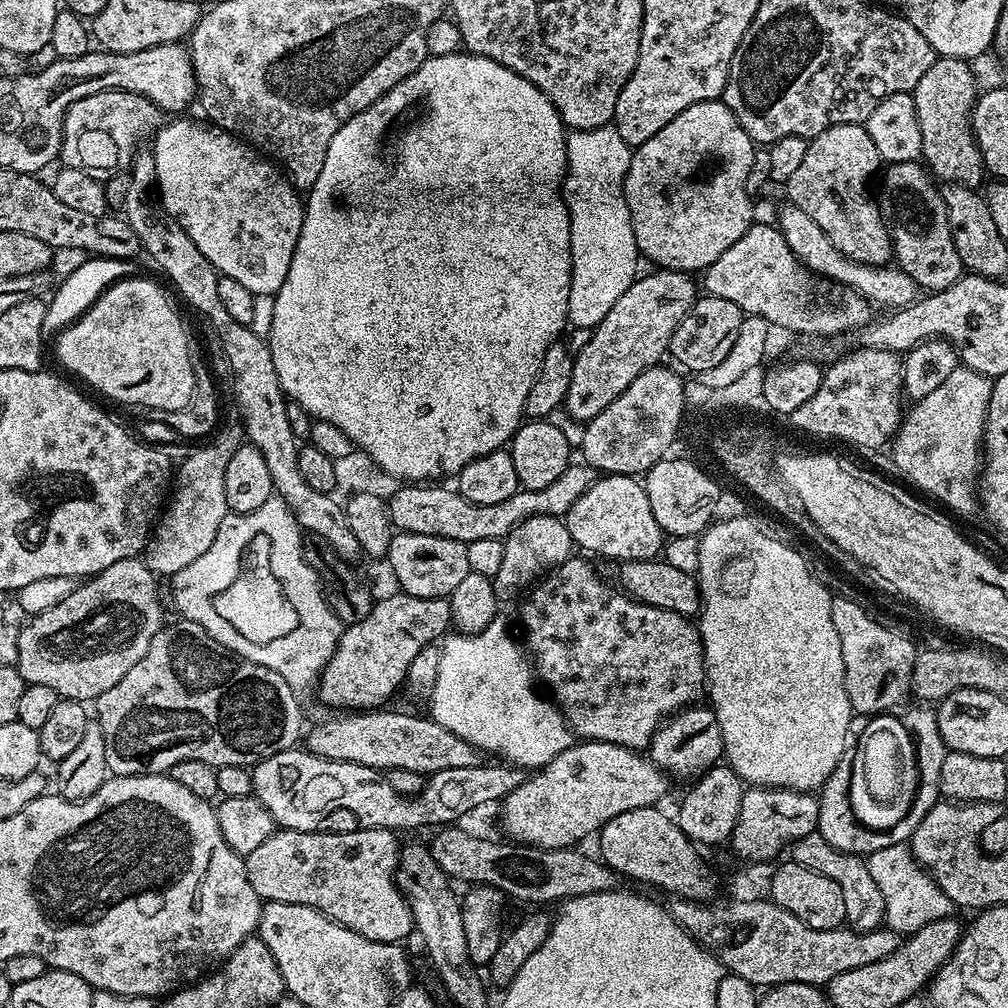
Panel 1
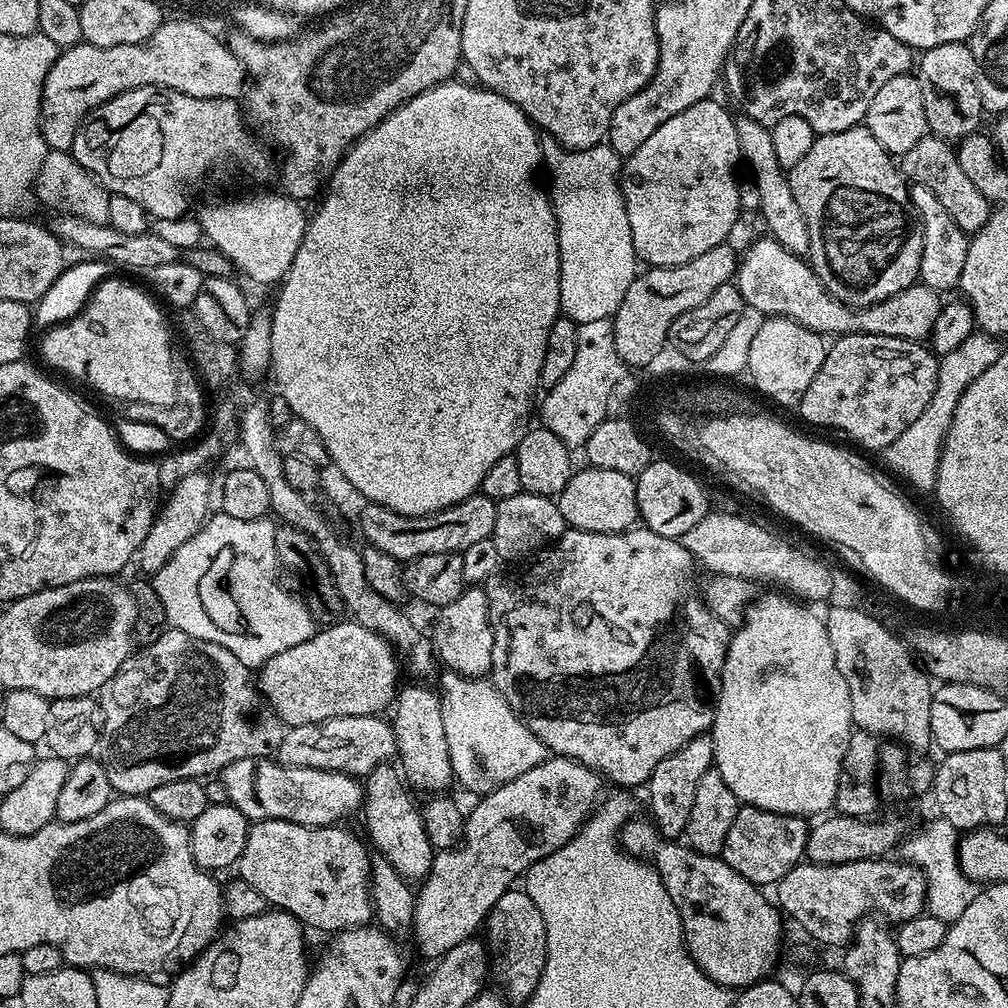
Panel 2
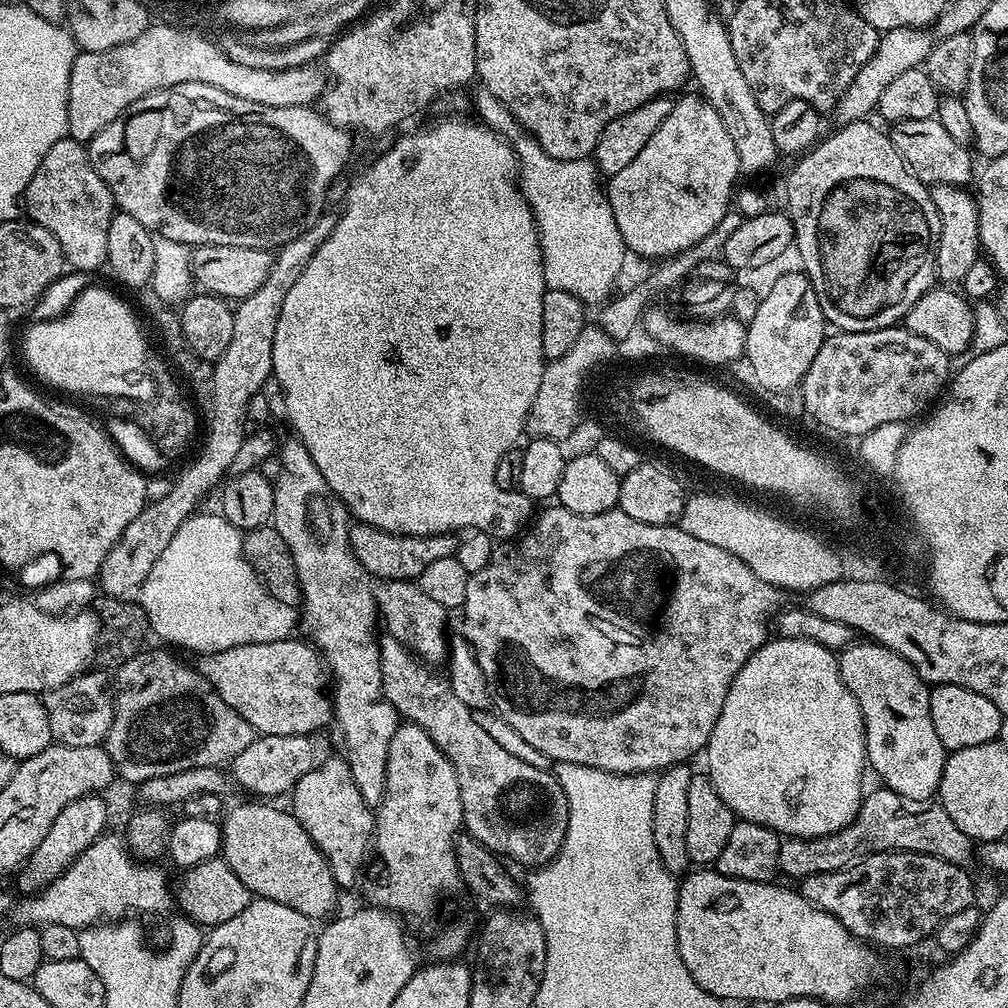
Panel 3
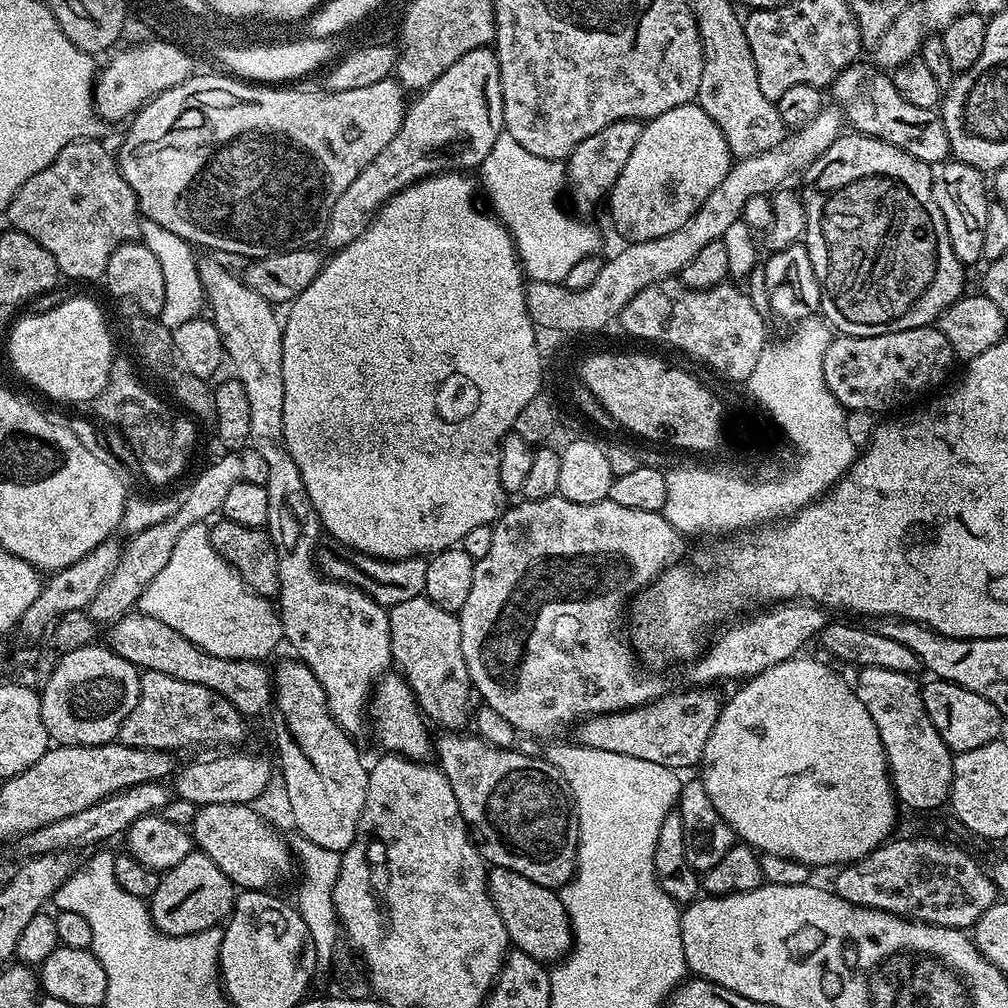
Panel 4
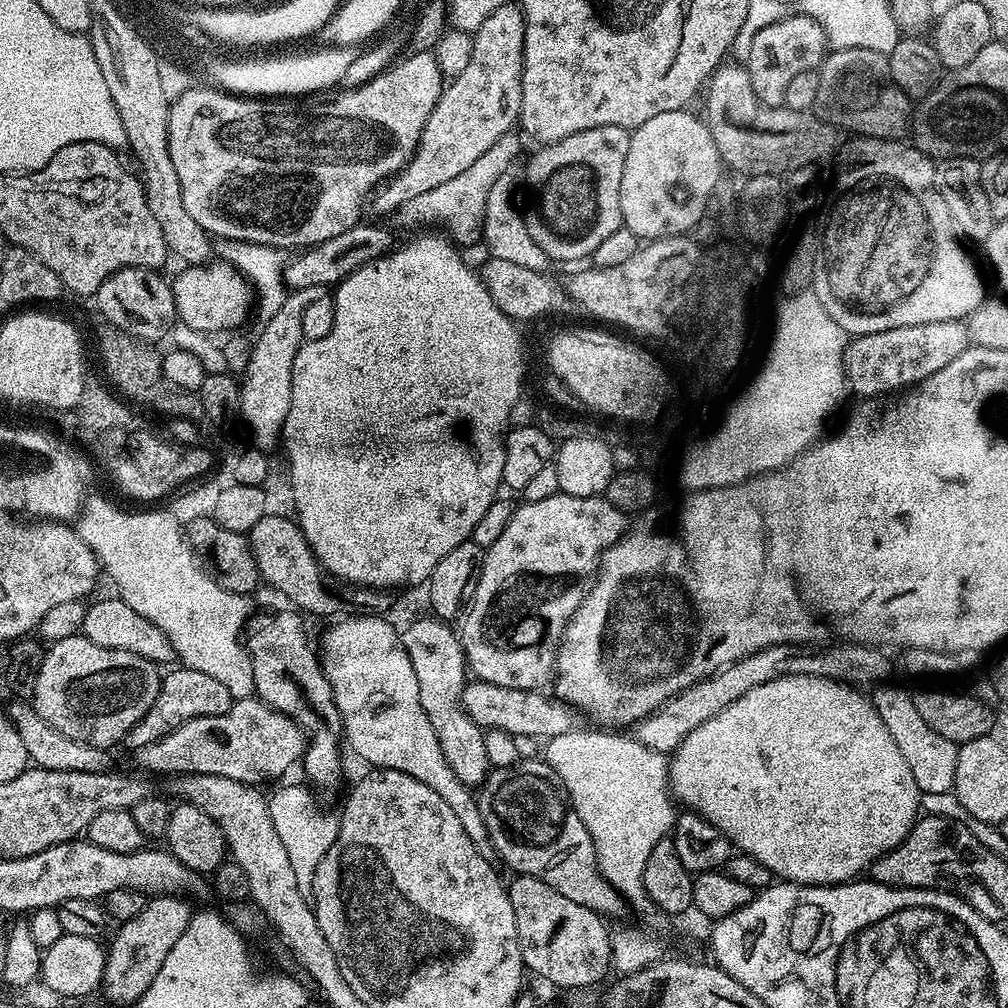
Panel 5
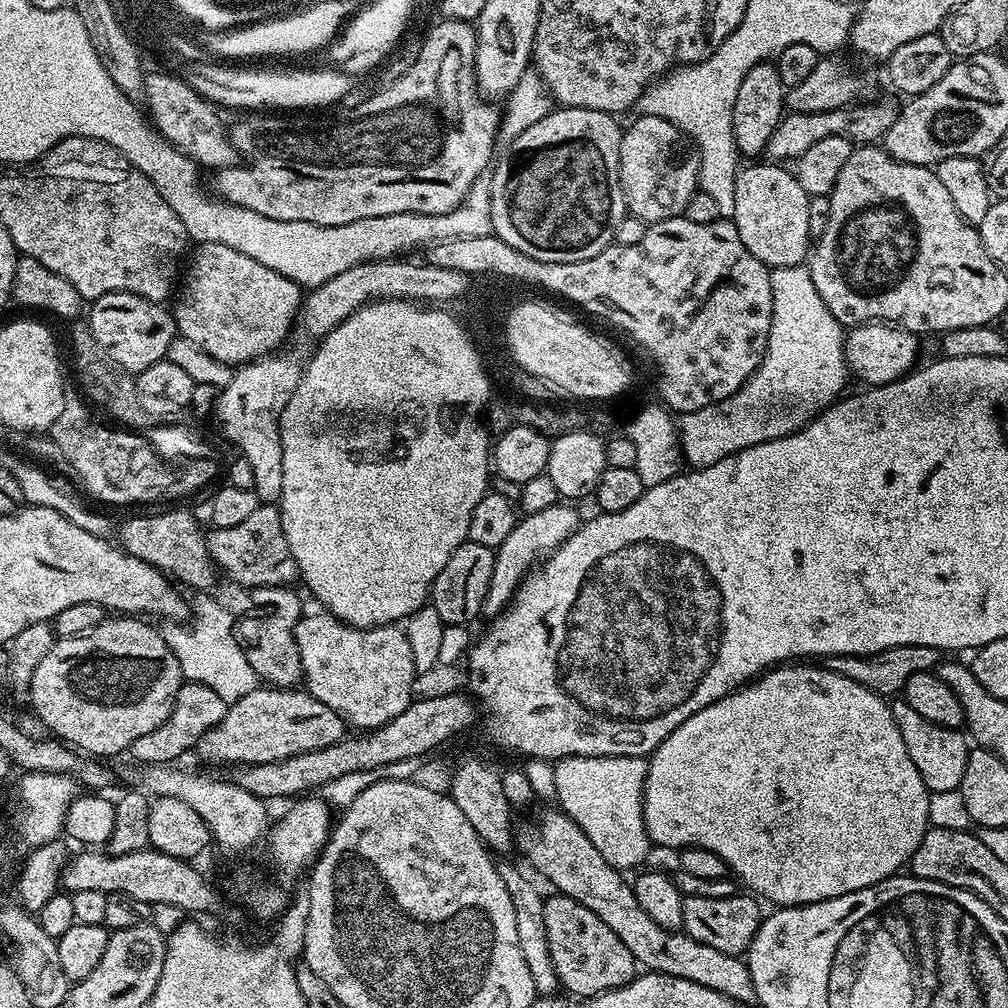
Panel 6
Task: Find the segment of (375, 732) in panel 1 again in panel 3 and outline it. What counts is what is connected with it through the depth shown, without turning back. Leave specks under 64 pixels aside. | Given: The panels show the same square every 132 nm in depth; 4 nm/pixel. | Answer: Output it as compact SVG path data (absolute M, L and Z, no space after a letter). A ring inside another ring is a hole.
M313 734L310 736L261 736L257 735L255 740L242 750L230 762L230 776L236 780L248 792L253 792L256 798L276 798L291 793L292 787L302 778L302 774L310 774L322 762L328 760L330 749L328 740L324 734Z

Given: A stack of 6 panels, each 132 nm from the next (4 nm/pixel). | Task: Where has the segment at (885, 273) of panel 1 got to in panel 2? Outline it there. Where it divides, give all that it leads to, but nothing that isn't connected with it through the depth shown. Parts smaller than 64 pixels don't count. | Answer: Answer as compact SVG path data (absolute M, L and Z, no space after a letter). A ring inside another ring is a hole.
M745 116L735 119L738 130L739 148L741 157L746 164L749 164L753 180L758 186L759 206L757 211L763 216L767 233L779 242L784 248L792 253L804 256L809 250L809 230L806 227L806 220L802 210L795 201L786 170L778 162L775 155L774 142L771 129L757 120Z

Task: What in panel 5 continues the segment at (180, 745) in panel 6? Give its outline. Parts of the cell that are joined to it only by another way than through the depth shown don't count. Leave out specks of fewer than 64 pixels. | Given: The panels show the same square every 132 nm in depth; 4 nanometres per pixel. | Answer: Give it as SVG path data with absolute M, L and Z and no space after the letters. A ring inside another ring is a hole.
M176 666L168 671L163 673L158 698L154 698L154 706L150 706L150 710L146 710L146 714L142 714L140 721L124 736L123 743L129 744L129 749L150 746L150 742L166 738L166 734L178 730L178 726L194 718L210 718L214 714L226 714L226 710L230 710L230 706L234 703L226 686L221 686L214 678L209 678L199 670Z

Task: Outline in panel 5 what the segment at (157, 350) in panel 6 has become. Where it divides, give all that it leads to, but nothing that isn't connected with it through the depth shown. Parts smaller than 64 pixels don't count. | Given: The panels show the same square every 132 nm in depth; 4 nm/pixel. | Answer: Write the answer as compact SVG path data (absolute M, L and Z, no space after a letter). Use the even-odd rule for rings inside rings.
M123 268L102 286L94 297L94 303L100 307L100 312L107 323L121 328L127 336L134 336L137 340L156 342L160 335L167 333L177 319L174 306L174 294L171 283L160 277L161 273L154 268Z

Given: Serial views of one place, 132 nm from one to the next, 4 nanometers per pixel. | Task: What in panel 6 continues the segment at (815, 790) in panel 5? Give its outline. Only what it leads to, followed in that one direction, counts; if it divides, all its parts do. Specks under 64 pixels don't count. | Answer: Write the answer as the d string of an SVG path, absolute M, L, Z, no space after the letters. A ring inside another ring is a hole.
M792 662L787 666L773 667L771 670L765 671L759 678L745 683L739 690L730 692L720 700L714 701L710 706L698 710L698 714L690 714L690 718L686 718L686 722L679 724L679 726L647 757L646 771L644 773L644 830L647 839L651 841L651 843L653 840L654 843L661 844L664 848L673 848L673 850L682 848L705 848L706 850L714 850L714 854L718 854L718 858L722 858L725 869L727 869L743 887L745 884L745 886L748 887L745 889L747 889L749 893L755 894L761 901L769 900L772 906L779 906L781 908L793 908L799 904L822 902L823 900L829 900L835 896L850 894L854 890L869 888L878 882L882 882L886 878L897 875L897 873L903 869L900 867L902 867L903 864L905 867L905 865L911 861L914 850L918 850L922 838L930 827L928 821L929 791L927 786L922 782L922 774L918 774L918 766L914 766L914 762L911 760L910 754L906 750L906 742L902 742L902 730L898 730L898 722L894 722L894 714L892 713L889 701L885 699L885 697L874 694L870 690L866 690L866 686L858 686L858 682L854 682L842 674L832 672L823 666L817 666L817 668L815 668L812 664L815 663Z

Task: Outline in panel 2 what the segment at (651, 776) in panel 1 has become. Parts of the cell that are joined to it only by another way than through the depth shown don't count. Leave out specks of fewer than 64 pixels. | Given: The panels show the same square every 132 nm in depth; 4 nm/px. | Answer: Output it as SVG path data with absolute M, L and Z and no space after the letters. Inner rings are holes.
M552 754L540 765L527 770L526 774L519 774L513 780L481 795L481 800L473 806L472 812L470 808L467 813L462 843L433 855L428 875L419 885L420 892L418 888L415 893L416 905L410 921L410 932L416 935L421 954L439 958L458 946L458 942L473 939L481 931L494 902L498 902L498 898L502 898L502 894L513 883L512 876L519 877L529 871L533 864L539 864L542 858L556 855L558 849L576 837L588 817L593 815L594 805L601 799L600 784L600 773L587 768L582 761Z

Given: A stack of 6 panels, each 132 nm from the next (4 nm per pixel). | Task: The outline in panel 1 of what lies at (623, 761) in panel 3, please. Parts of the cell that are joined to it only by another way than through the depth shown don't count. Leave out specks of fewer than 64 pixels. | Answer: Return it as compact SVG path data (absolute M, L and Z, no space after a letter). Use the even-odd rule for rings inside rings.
M570 558L566 563L553 568L527 593L529 596L520 604L520 620L524 623L524 636L528 639L526 648L534 661L535 675L541 681L544 679L545 686L552 691L551 699L563 712L568 727L577 737L584 740L601 740L637 750L647 749L652 743L652 735L656 733L656 729L664 723L667 717L679 712L681 708L695 705L699 701L696 699L705 695L704 647L700 641L700 629L687 616L680 616L677 612L671 612L665 608L655 608L649 604L643 604L640 600L634 600L631 596L625 596L623 591L617 590L611 583L608 585L592 569L591 562L593 563L593 561L591 559L588 559L589 561L576 559Z

